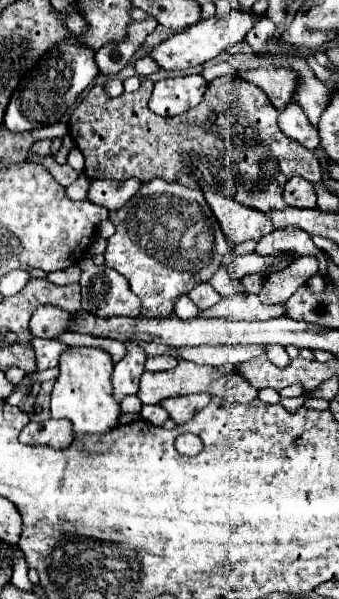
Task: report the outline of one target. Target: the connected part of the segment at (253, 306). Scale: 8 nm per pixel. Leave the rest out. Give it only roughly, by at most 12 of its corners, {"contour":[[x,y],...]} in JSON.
{"contour":[[258,295],[222,299],[202,317],[266,321],[282,317],[282,305],[264,305]]}

